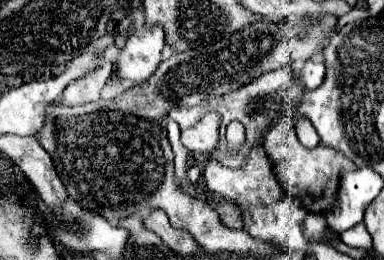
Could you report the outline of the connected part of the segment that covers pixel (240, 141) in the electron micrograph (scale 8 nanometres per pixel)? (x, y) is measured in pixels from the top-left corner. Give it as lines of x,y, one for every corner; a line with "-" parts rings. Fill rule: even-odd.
231,122
227,126
227,146
231,156
235,156
243,144
245,144
245,128
241,126
241,122

